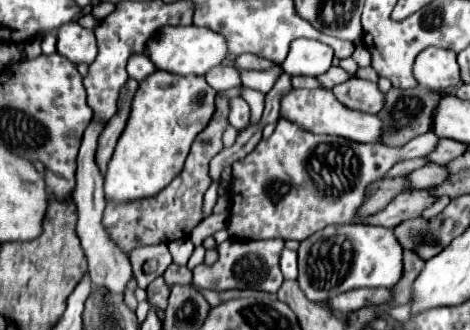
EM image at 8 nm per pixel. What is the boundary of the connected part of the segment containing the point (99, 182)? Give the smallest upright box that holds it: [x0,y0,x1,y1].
[73,123,131,293]

